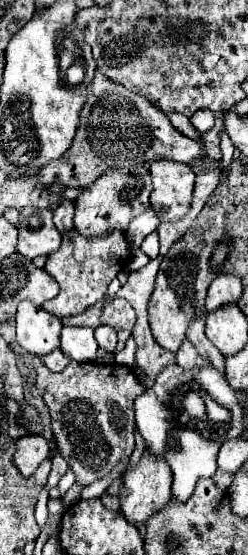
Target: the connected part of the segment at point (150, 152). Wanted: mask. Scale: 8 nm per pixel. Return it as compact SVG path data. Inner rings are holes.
M96 69L94 79L88 85L88 97L80 111L78 129L70 149L60 159L44 165L38 171L36 179L40 185L46 187L50 187L52 183L62 183L64 187L82 189L94 183L106 169L142 165L158 157L174 159L188 165L194 159L206 157L206 145L204 141L190 139L176 131L168 117L146 97L136 95L120 83L110 81Z

